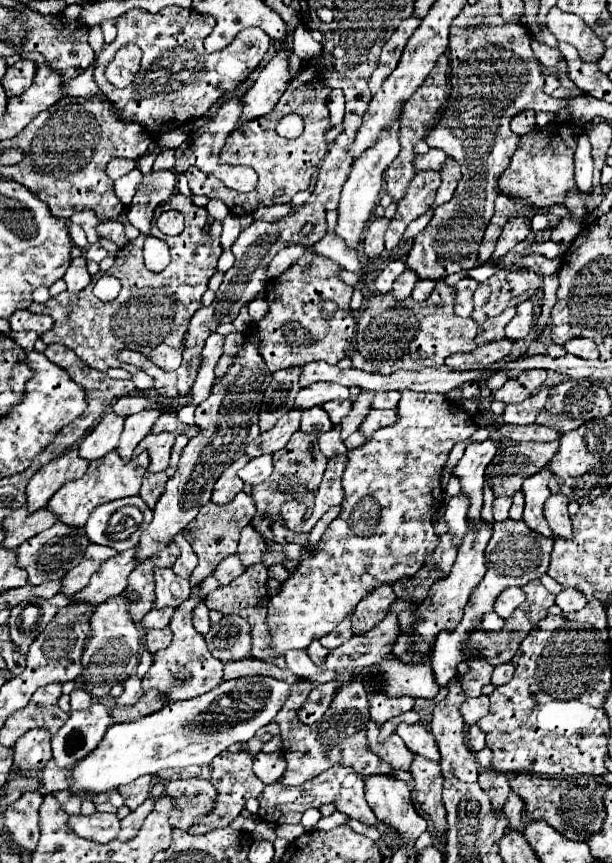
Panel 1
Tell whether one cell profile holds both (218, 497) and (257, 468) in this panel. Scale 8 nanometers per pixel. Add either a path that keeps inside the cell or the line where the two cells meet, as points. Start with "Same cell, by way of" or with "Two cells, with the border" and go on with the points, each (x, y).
Two cells, with the border (245, 484), (242, 481), (242, 479), (238, 477), (238, 473), (239, 470), (242, 469), (242, 467), (245, 467), (250, 462), (250, 458)

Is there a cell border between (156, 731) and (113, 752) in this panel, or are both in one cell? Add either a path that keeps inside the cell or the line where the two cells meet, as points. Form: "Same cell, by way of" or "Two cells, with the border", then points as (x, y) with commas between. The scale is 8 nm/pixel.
Same cell, by way of (136, 748)

